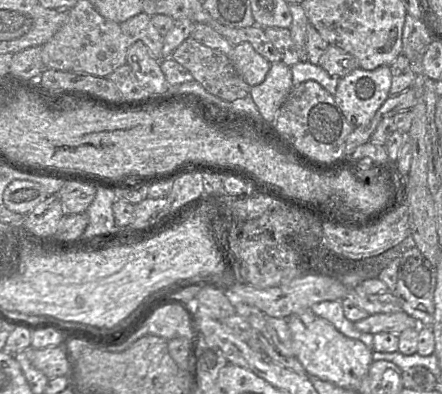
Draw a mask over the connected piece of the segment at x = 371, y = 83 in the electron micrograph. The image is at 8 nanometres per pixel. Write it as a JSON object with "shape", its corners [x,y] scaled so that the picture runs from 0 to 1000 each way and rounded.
{"shape":[[[878,165],[846,178],[810,173],[767,201],[753,246],[801,325],[826,320],[882,244],[885,211]]]}

